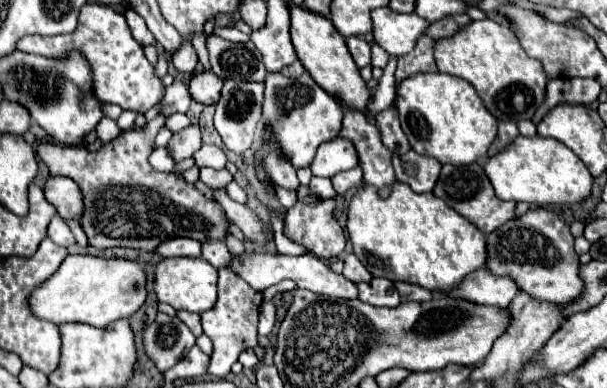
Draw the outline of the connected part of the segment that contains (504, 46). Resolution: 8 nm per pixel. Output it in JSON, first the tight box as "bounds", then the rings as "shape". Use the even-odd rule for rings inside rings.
{"bounds":[435,19,547,123],"shape":[[[491,19],[473,21],[453,39],[439,39],[435,47],[435,61],[439,71],[469,81],[477,89],[487,111],[499,121],[509,119],[519,123],[523,119],[531,119],[545,101],[547,75],[541,61],[537,63],[537,59],[525,53],[519,37],[509,27]]]}

